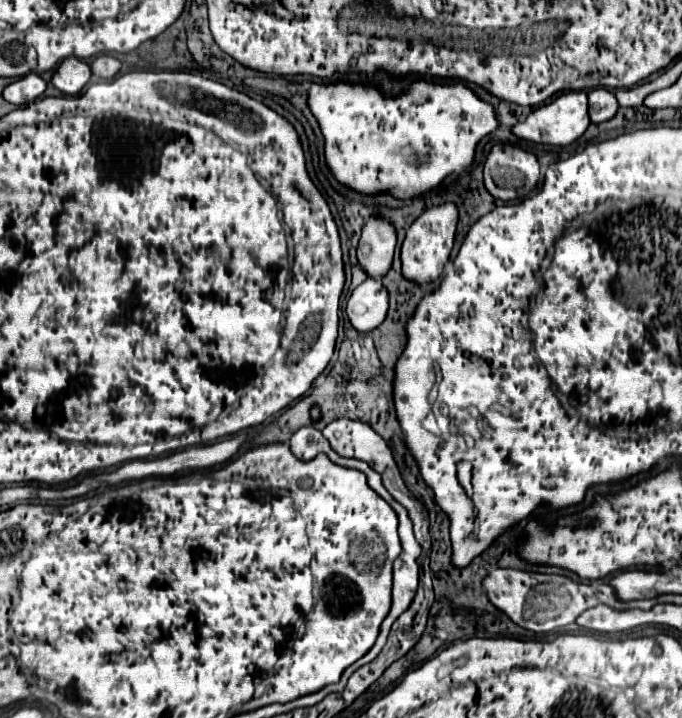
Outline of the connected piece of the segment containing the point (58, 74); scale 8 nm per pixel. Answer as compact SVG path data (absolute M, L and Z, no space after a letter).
M64 59L60 63L60 67L54 71L52 75L52 83L58 91L66 93L66 95L76 95L84 89L84 85L90 81L92 73L90 73L90 65L82 59Z

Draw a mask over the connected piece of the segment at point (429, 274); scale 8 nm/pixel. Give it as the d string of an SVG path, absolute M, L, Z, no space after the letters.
M444 203L432 209L426 209L408 229L406 239L402 243L402 275L418 285L434 283L440 275L444 265L448 263L450 251L454 247L454 235L456 235L456 223L458 223L458 211L452 203Z

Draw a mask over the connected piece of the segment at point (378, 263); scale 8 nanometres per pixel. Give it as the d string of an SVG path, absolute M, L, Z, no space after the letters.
M370 217L358 243L358 263L372 279L382 279L390 267L396 249L394 227L378 217Z

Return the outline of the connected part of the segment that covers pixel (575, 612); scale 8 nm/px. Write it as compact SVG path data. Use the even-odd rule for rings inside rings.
M494 569L482 581L482 587L490 603L504 611L516 625L532 633L550 633L576 621L576 617L596 605L608 605L620 609L624 603L614 597L614 591L606 583L576 583L564 575L544 575L518 569Z

